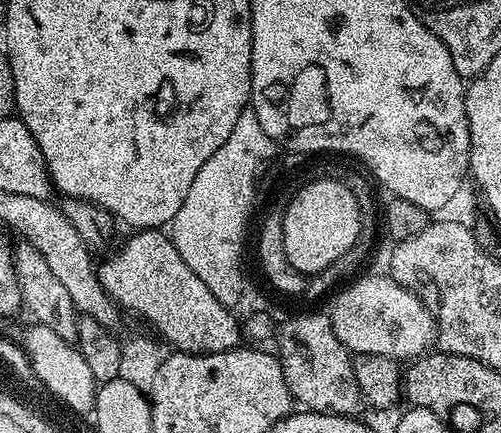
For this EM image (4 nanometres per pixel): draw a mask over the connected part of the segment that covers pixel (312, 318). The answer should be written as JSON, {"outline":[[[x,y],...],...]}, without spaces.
{"outline":[[[328,312],[301,313],[282,325],[280,322],[275,333],[276,341],[276,352],[285,372],[289,394],[302,410],[310,413],[333,413],[337,417],[360,414],[363,398],[359,383],[355,383],[353,357],[335,335]]]}

